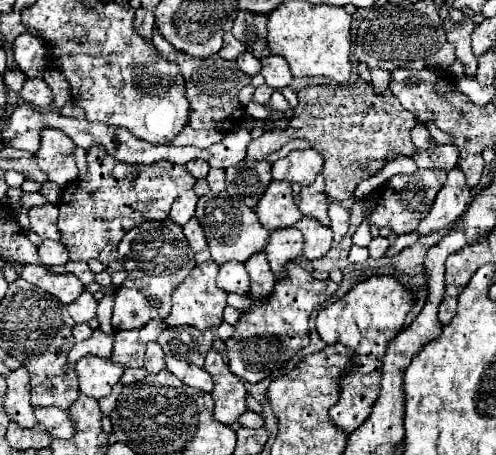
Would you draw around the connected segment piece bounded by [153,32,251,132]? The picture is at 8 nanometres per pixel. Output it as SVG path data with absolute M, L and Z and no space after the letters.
M159 32L153 34L153 44L155 44L157 54L161 58L165 58L169 62L177 62L177 66L185 78L185 96L191 104L191 112L189 112L189 126L191 128L195 128L195 130L219 128L221 132L229 132L231 128L241 124L245 110L237 98L237 92L243 86L247 86L251 82L251 78L239 70L235 60L223 60L219 54L207 56L207 58L187 56L185 52L171 48L171 44L167 44L167 40L163 40L159 36Z

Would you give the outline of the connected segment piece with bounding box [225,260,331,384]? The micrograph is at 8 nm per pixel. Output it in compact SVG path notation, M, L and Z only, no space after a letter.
M295 260L287 262L285 278L277 278L273 292L263 300L251 298L249 310L241 312L237 324L233 324L235 334L225 342L231 372L249 384L257 384L305 348L309 344L309 316L331 296L327 286L329 282L315 280Z

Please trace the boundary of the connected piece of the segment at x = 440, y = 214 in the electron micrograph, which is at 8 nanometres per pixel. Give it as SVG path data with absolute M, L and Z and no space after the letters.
M451 168L429 216L419 222L417 234L425 236L453 224L463 214L463 208L467 208L467 200L471 200L471 192L465 184L465 174L459 168Z

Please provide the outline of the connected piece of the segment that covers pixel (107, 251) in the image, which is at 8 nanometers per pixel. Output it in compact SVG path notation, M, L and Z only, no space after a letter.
M92 147L86 150L87 178L75 180L69 184L69 188L63 192L63 198L59 202L59 230L63 234L63 244L69 250L69 260L89 260L95 258L107 266L109 272L121 270L121 264L117 262L117 244L123 238L123 232L127 228L133 228L139 220L163 220L169 216L169 208L173 200L185 192L191 190L195 184L195 178L185 170L185 166L171 164L171 162L155 162L155 164L125 164L117 158L107 156L103 148Z

